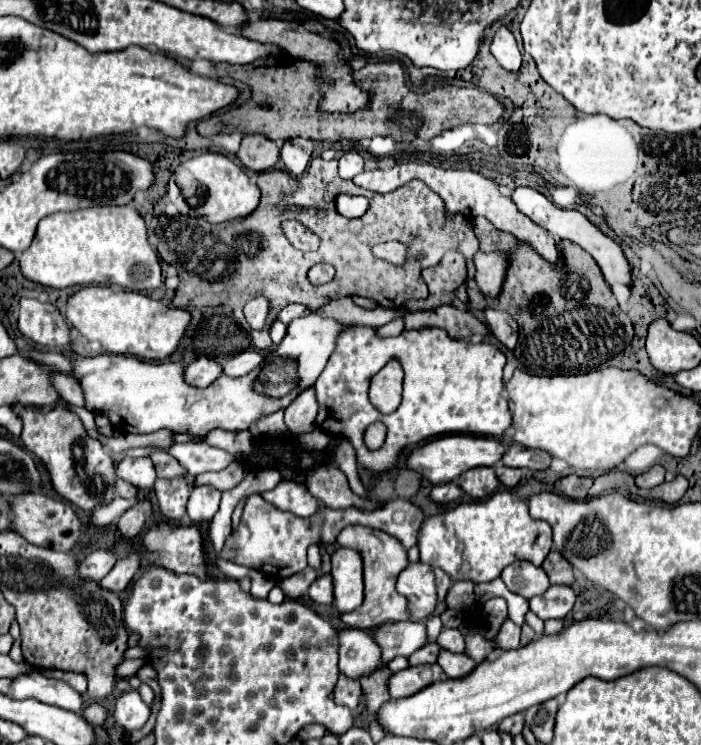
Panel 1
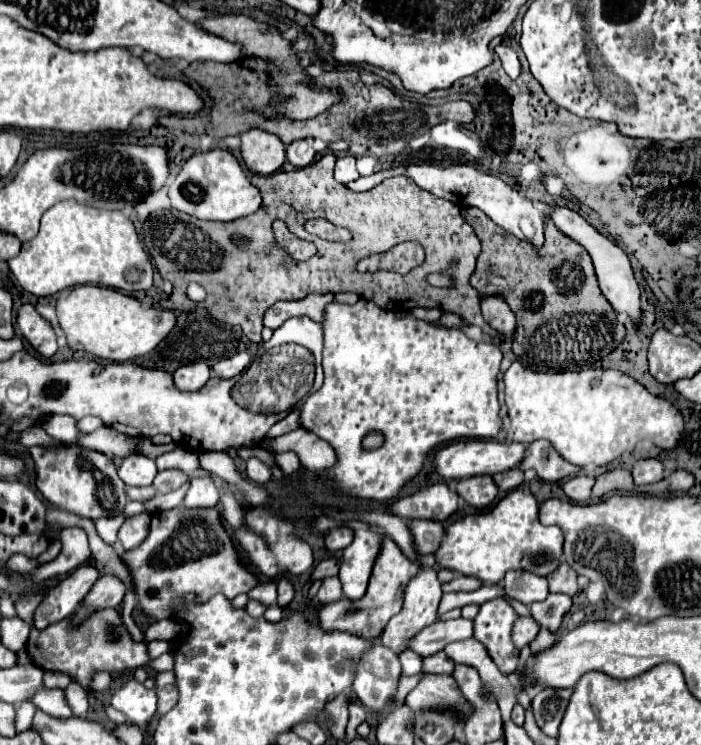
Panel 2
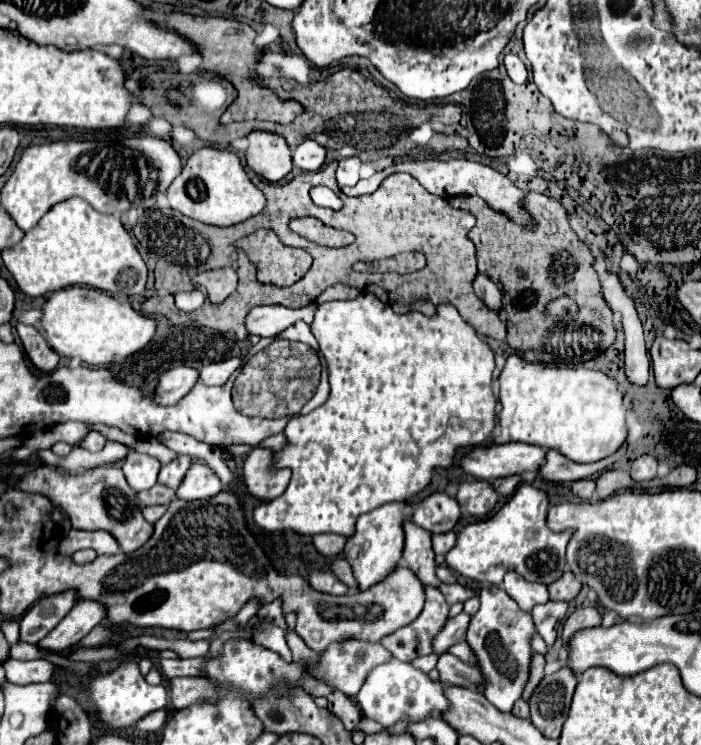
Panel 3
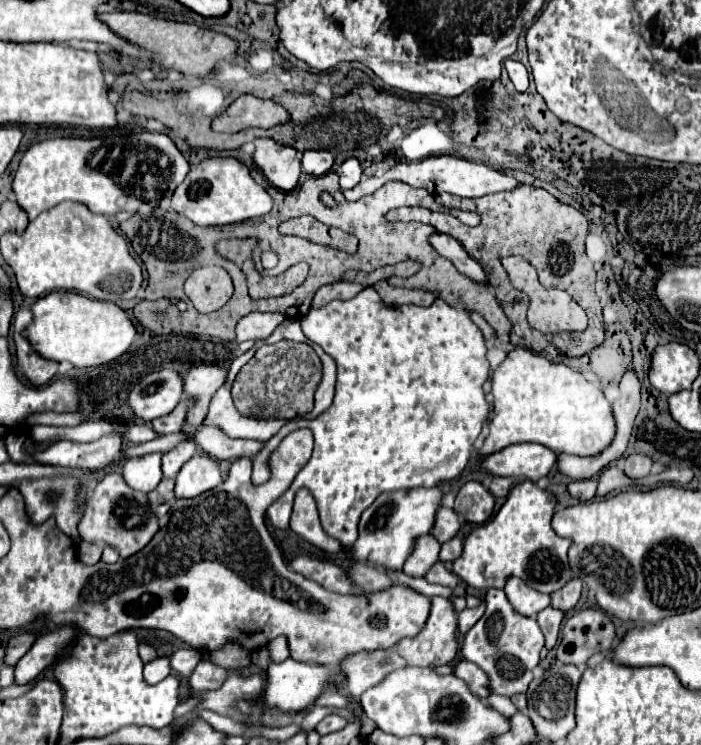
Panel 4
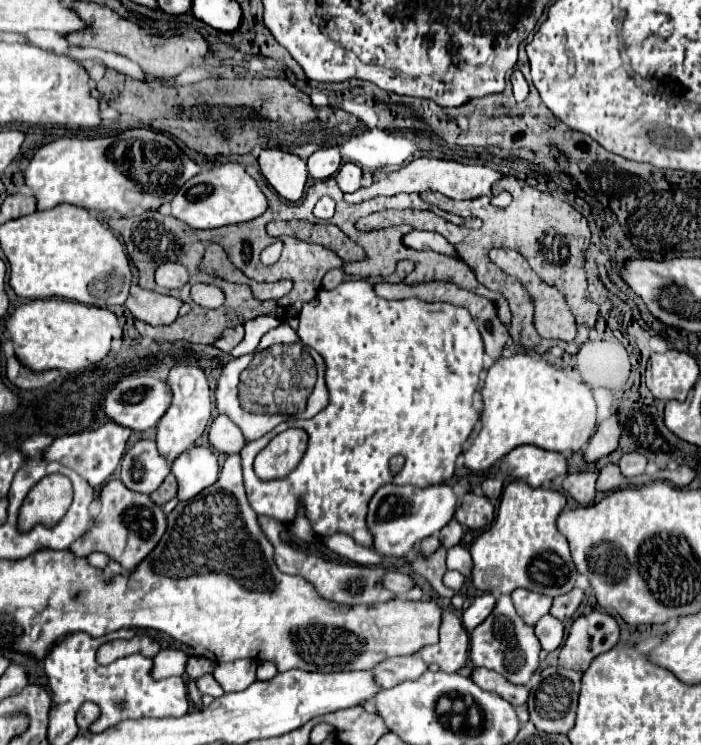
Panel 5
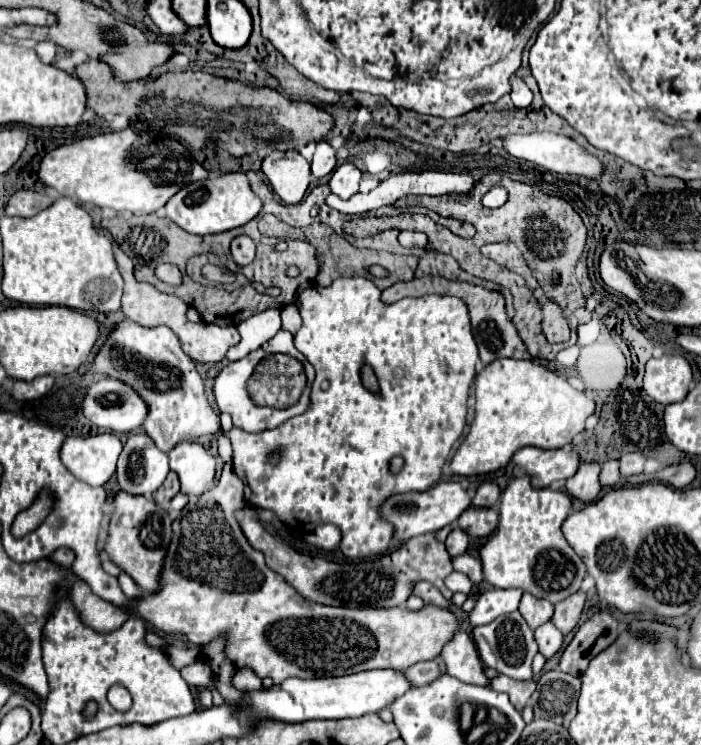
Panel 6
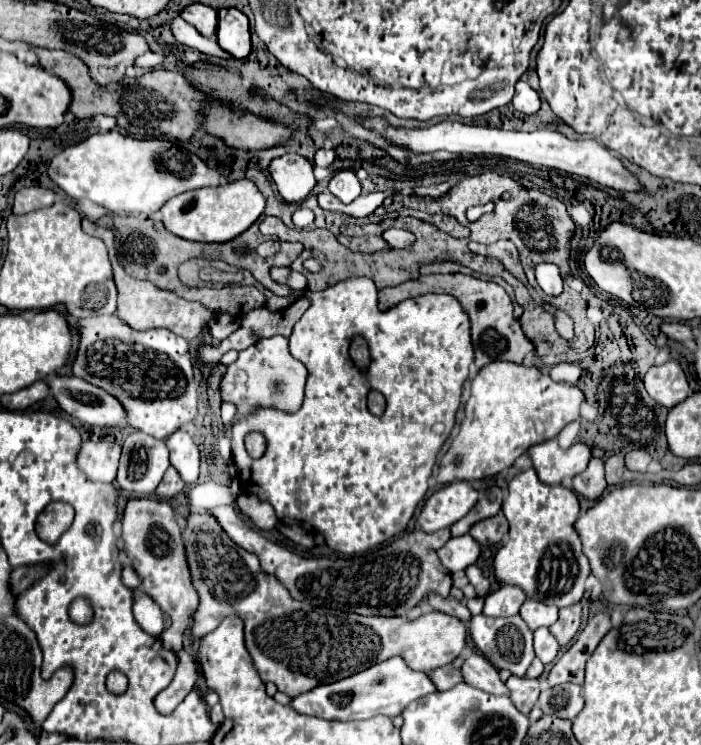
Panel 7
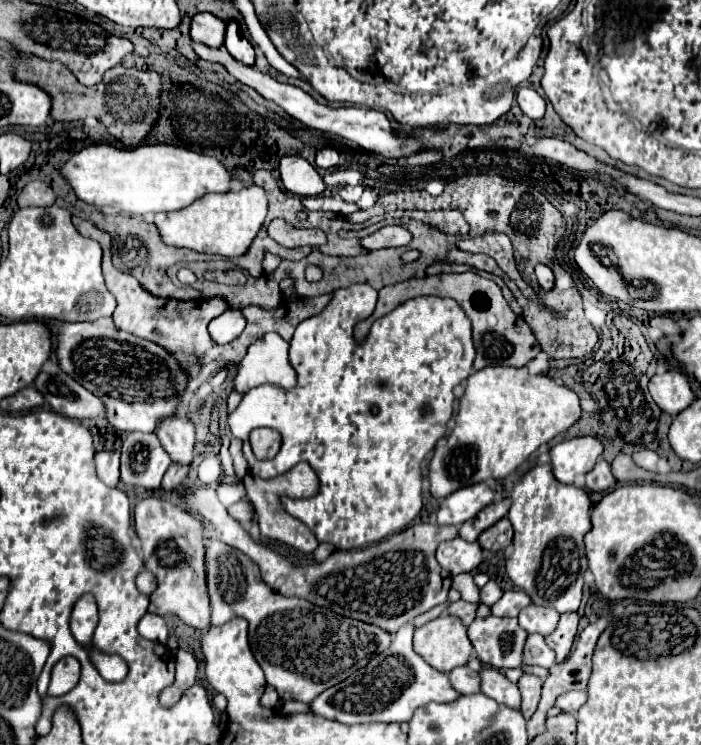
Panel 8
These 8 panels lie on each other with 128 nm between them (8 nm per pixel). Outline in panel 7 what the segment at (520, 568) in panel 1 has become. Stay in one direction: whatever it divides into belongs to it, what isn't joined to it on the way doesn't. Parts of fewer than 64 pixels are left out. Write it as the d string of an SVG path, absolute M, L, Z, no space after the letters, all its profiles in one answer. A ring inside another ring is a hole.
M528 598L526 604L520 608L520 616L530 630L536 630L540 626L550 628L558 620L558 608L548 604L538 604L538 600Z

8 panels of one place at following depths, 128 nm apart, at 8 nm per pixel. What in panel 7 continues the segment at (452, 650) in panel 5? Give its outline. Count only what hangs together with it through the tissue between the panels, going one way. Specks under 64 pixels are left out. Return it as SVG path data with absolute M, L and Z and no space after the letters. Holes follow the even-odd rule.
M474 652L464 662L462 670L464 670L466 684L472 684L478 690L484 690L484 692L496 694L496 696L508 696L510 694L510 690L506 688L506 684L498 676L498 670L488 660L484 660L484 656Z

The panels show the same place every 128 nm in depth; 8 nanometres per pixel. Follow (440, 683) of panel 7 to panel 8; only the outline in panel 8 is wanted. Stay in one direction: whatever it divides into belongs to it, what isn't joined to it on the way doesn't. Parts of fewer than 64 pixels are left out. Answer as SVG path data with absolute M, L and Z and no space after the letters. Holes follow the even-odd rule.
M468 666L454 668L452 672L448 672L448 678L452 680L452 686L456 690L460 690L462 694L478 694L480 692L480 676L478 676L478 672L470 670Z

